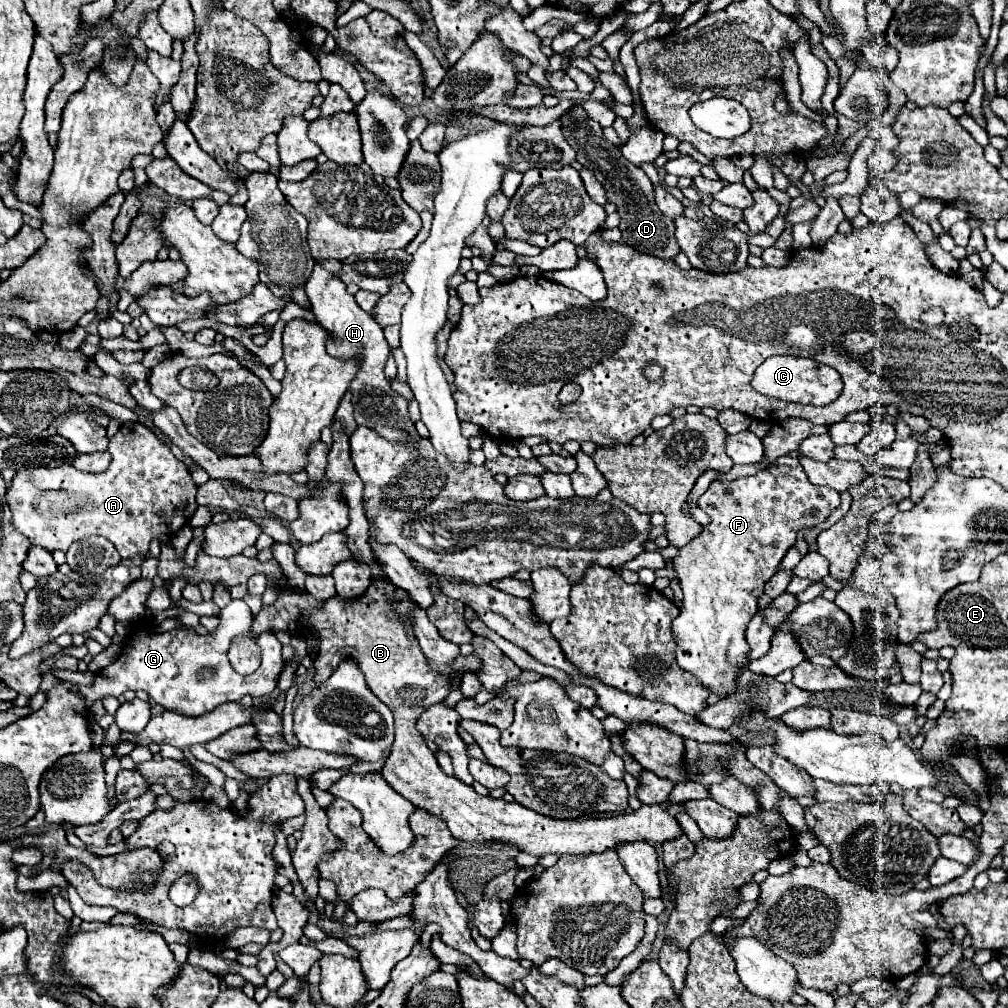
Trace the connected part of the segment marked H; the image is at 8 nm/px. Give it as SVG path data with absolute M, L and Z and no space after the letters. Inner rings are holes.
M315 262L315 268L305 284L305 292L309 296L311 312L315 314L317 322L333 336L333 340L327 342L329 354L333 354L337 358L353 358L357 354L363 356L361 368L349 386L349 390L353 392L353 408L355 408L357 424L365 424L365 426L377 430L383 438L389 438L395 442L417 440L419 434L407 416L407 400L401 398L389 386L389 382L383 374L385 360L391 354L389 344L383 336L383 328L373 320L371 314L365 314L357 306L355 296L347 292L347 286L341 282L341 278L337 278L333 272L325 270L321 262Z

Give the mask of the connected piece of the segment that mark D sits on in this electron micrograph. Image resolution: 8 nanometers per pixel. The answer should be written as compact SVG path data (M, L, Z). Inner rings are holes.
M573 106L567 112L567 124L563 124L563 130L565 130L565 136L569 138L569 144L577 150L577 162L581 162L583 166L591 166L587 170L591 170L595 178L603 184L607 192L607 200L617 206L617 214L621 216L619 228L623 232L621 242L657 258L673 258L677 252L681 252L681 248L677 246L677 240L673 238L675 224L671 218L663 216L659 206L655 204L653 184L649 176L641 168L633 166L621 154L619 146L613 146L611 142L605 140L601 126L595 120L587 118L583 108Z

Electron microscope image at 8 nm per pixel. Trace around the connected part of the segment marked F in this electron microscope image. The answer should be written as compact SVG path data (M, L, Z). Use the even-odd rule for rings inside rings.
M781 456L781 458L775 460L769 468L765 468L765 470L753 474L753 476L737 478L737 480L731 480L731 482L713 482L713 484L707 488L707 492L699 496L699 506L703 508L705 514L709 514L711 522L705 524L703 530L701 530L691 542L687 542L685 546L677 548L679 554L673 558L673 568L675 568L677 576L679 576L681 590L683 590L683 606L681 606L679 616L673 620L673 634L675 634L677 644L679 644L675 656L677 656L677 664L679 664L681 668L693 672L695 678L697 678L701 684L709 686L709 690L715 692L715 694L727 696L727 694L735 688L735 676L737 676L737 670L735 670L735 668L737 668L737 664L747 664L747 662L745 662L745 652L749 652L749 650L747 650L747 640L745 640L745 628L747 628L749 620L753 618L753 614L757 614L757 610L759 610L757 598L763 594L763 584L779 570L779 564L781 564L785 552L795 544L795 538L797 538L799 530L805 528L805 526L823 524L823 522L829 518L831 510L835 510L839 504L841 504L839 492L809 484L809 482L807 482L807 476L805 476L805 472L803 472L803 468L801 468L801 464L799 464L799 460L797 460L797 458L791 458L791 456Z

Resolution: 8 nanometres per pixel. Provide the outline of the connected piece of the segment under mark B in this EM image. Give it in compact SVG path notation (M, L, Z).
M161 542L161 554L159 554L159 566L157 566L157 576L163 580L177 580L177 578L185 578L189 584L199 584L199 582L211 582L211 584L225 584L225 586L235 586L235 584L245 584L253 574L265 574L267 576L267 584L273 584L275 590L279 592L279 598L275 600L275 604L271 606L263 606L261 612L253 618L253 632L279 632L279 630L289 630L289 622L297 622L301 636L305 636L307 640L317 636L319 638L319 652L317 652L317 664L315 664L315 684L325 684L327 678L333 676L333 672L337 670L337 666L351 656L357 664L357 668L363 672L365 682L369 686L369 690L389 706L389 710L395 716L395 742L391 746L391 754L381 770L383 778L387 780L387 784L397 790L403 798L411 800L417 808L423 808L439 818L445 820L447 828L451 830L451 834L457 840L469 840L469 842L487 842L487 840L505 840L513 846L517 846L523 852L535 854L535 856L545 856L545 854L589 854L589 852L601 852L607 848L615 848L621 842L631 842L631 840L645 840L645 842L669 842L673 838L679 838L683 834L681 824L677 822L675 816L671 816L665 808L653 804L653 806L641 806L635 812L629 814L617 814L611 818L593 818L593 820L555 820L543 814L535 814L533 810L525 810L525 806L519 806L517 802L505 802L503 798L495 800L489 796L479 796L471 786L463 784L459 778L455 776L447 776L441 772L435 754L427 748L425 738L415 730L415 722L417 718L423 714L425 708L441 702L441 698L445 698L445 690L447 690L447 682L445 678L437 678L437 674L433 674L433 670L429 670L429 664L425 662L425 656L421 654L421 648L417 646L417 638L413 634L411 628L411 618L413 616L413 608L417 608L419 604L411 598L411 594L399 586L393 586L389 580L385 578L373 578L369 588L359 596L359 598L343 598L343 596L333 596L325 602L319 602L317 598L313 598L309 592L303 590L295 590L289 588L287 584L283 584L281 580L285 580L285 574L279 566L279 562L275 558L271 558L269 562L259 562L257 558L247 558L243 554L231 556L231 558L215 558L205 554L203 550L199 550L195 566L189 566L185 562L183 556L177 556L175 546L171 542Z

